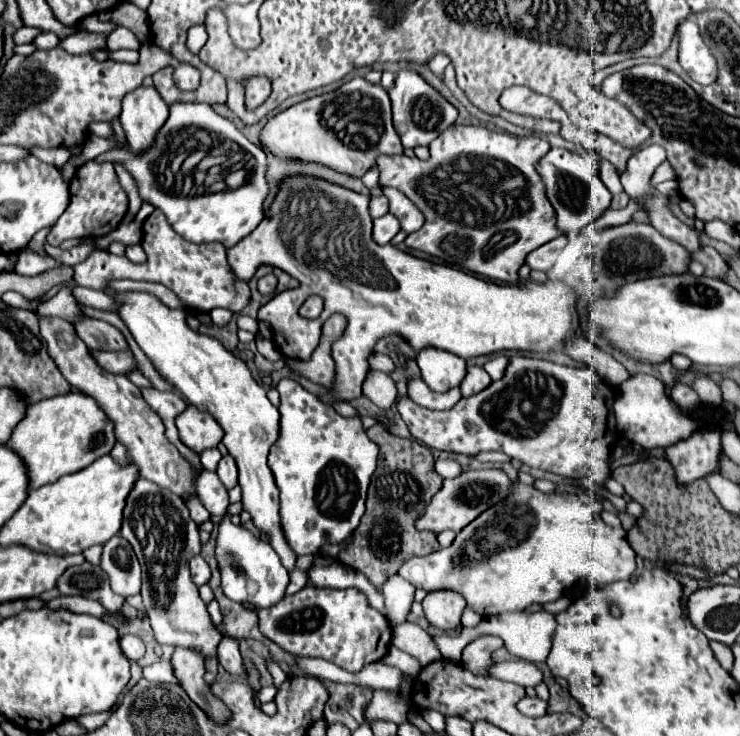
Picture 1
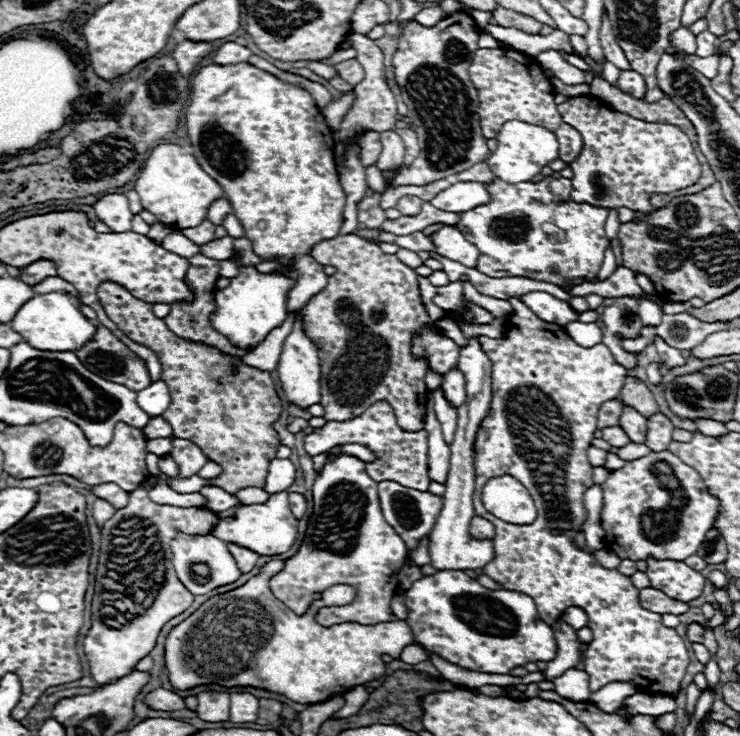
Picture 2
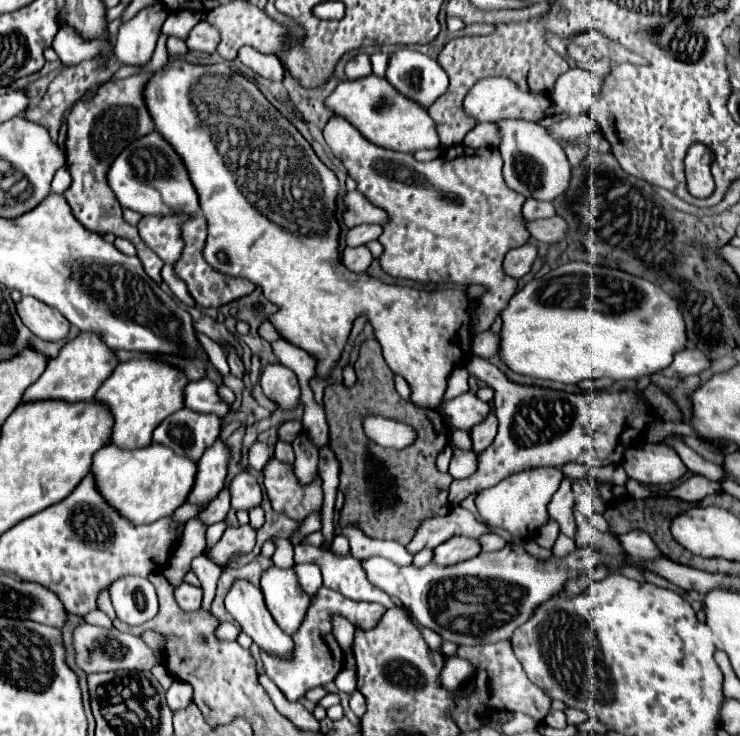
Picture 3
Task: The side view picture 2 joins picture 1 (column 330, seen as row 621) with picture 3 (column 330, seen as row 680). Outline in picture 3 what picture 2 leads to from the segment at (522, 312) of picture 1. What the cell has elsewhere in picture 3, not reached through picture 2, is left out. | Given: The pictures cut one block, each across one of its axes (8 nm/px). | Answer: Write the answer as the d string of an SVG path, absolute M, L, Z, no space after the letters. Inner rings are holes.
M168 60L168 64L160 70L154 72L150 76L150 80L144 86L144 104L154 120L154 130L174 148L174 152L182 158L190 182L198 194L200 200L200 212L206 218L206 222L210 224L208 230L208 240L206 240L206 262L212 268L218 268L218 272L228 272L228 276L242 276L242 278L250 278L256 286L260 286L264 290L264 296L274 302L278 306L278 312L270 316L270 322L274 324L274 328L292 344L304 348L306 352L310 352L312 356L318 358L318 368L316 372L320 377L326 378L333 370L343 353L347 343L346 338L350 334L352 322L356 316L364 314L372 328L374 328L374 336L378 338L382 352L386 354L386 362L392 368L392 372L400 374L408 386L410 386L410 402L416 404L418 408L438 408L438 404L442 404L444 400L444 392L446 392L446 378L448 374L456 368L462 366L464 362L470 360L470 308L472 308L472 300L466 296L464 290L414 290L408 286L390 286L390 284L382 284L376 278L370 278L366 274L354 274L348 268L344 268L344 264L338 260L338 232L340 226L334 218L334 210L336 210L336 196L338 196L338 178L336 174L326 168L318 156L314 154L314 150L310 148L310 144L302 138L302 134L294 128L294 124L284 118L266 98L264 94L256 88L254 82L250 82L248 78L244 78L242 74L234 72L230 66L226 66L226 62L218 62L218 64L190 64L186 60ZM218 252L226 254L226 262L218 260Z

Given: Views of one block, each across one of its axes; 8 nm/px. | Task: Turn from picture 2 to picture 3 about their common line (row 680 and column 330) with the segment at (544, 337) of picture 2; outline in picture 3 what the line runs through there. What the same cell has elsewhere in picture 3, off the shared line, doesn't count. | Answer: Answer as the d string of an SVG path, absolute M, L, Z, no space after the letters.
M320 588L314 602L308 608L306 620L302 622L302 628L292 636L294 640L294 660L272 660L272 656L262 656L264 668L268 678L282 688L284 696L288 700L300 700L308 690L316 686L324 686L336 678L336 674L342 670L342 650L332 636L332 614L346 616L356 628L372 628L378 624L378 620L384 616L386 608L376 602L356 602L350 598L344 598L340 592L334 592L330 588Z

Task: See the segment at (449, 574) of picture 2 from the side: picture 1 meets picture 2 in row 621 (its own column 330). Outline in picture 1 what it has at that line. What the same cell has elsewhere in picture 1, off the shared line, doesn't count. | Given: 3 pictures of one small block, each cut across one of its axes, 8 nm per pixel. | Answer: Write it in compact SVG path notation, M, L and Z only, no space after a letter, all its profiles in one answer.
M282 378L276 390L280 392L280 440L270 450L268 466L280 490L280 524L298 556L316 554L326 542L346 540L360 524L378 446L366 436L360 418L336 414L296 380Z

